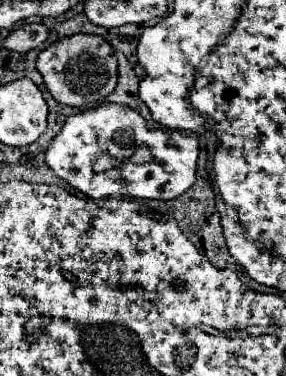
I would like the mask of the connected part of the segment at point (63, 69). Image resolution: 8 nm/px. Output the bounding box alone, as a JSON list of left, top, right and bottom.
[37,33,117,107]

